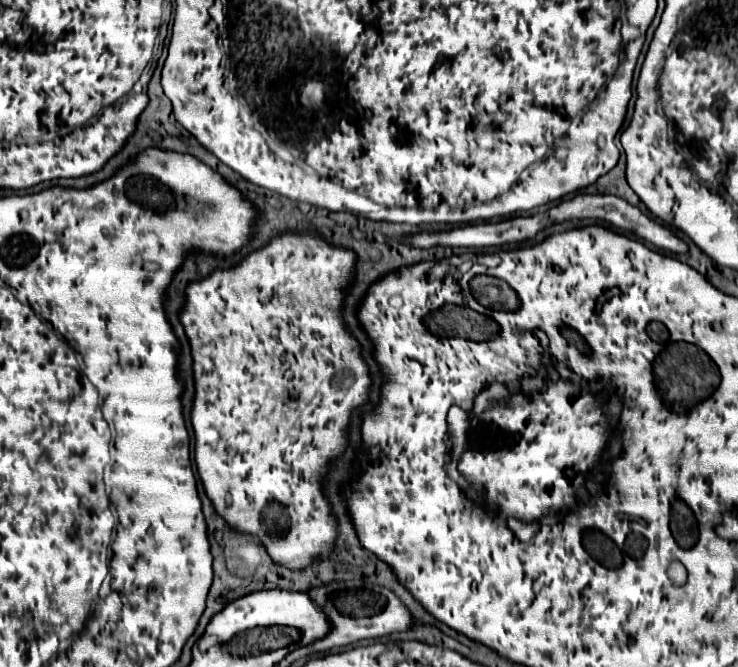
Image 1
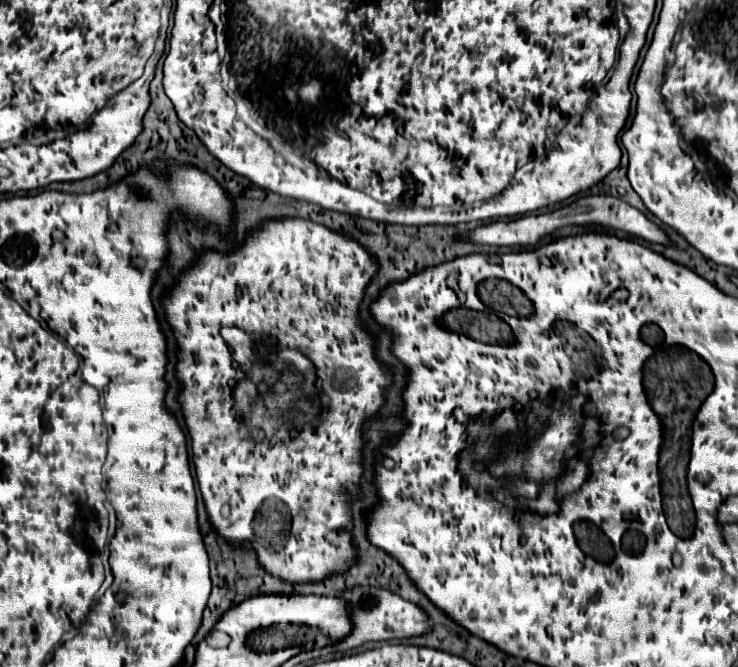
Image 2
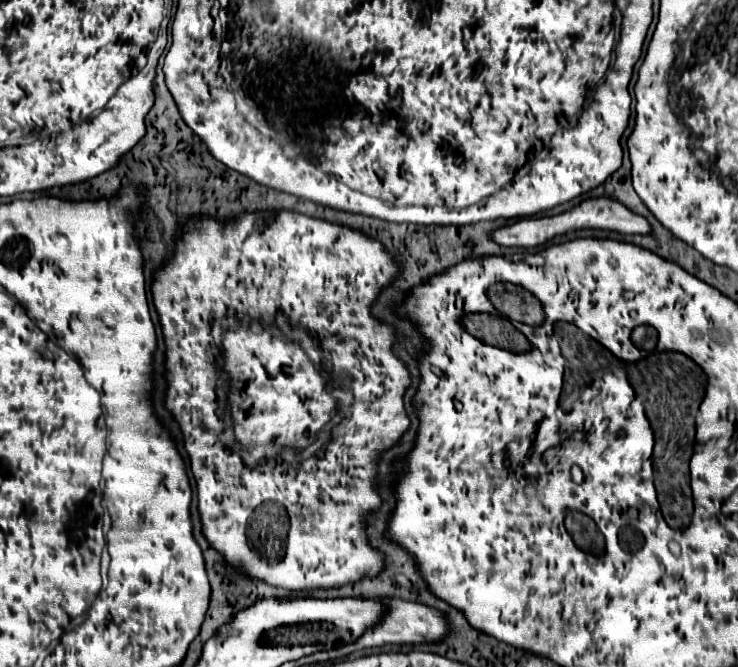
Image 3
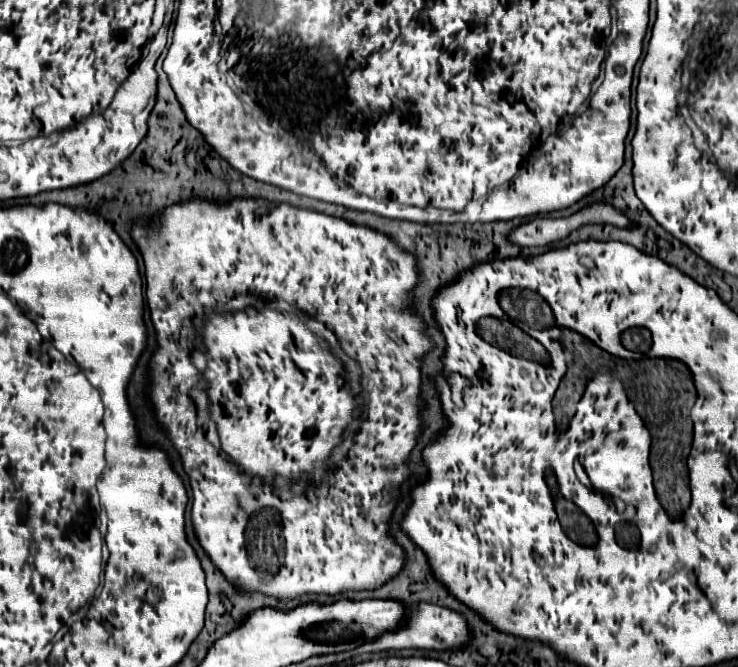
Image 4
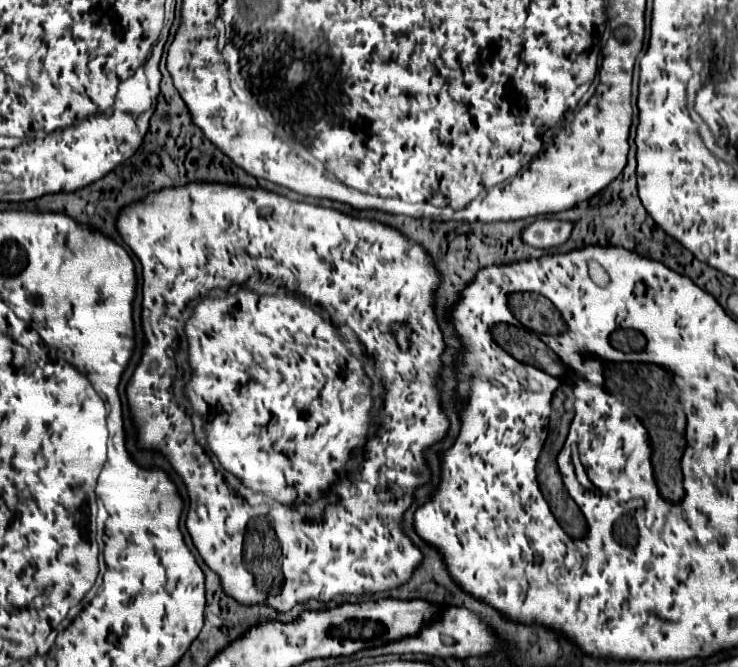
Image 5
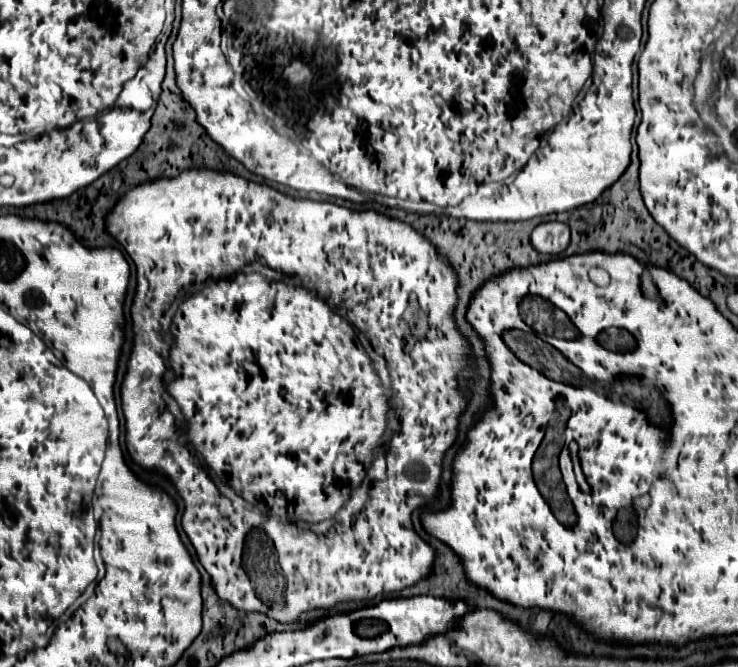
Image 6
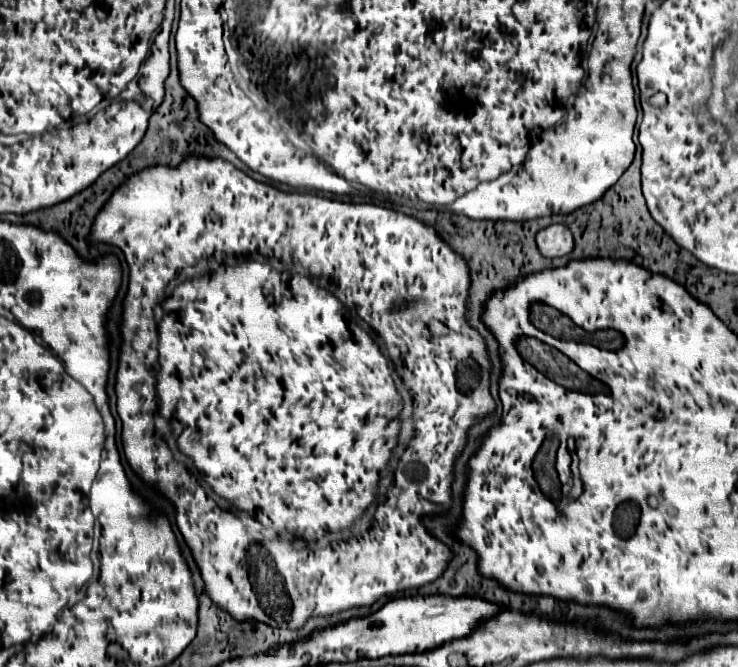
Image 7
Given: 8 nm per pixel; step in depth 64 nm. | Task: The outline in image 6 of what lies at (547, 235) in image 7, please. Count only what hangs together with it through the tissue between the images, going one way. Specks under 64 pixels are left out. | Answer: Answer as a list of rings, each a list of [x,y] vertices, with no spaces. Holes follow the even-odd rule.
[[[546,222],[534,228],[530,240],[542,254],[560,254],[570,244],[570,228],[564,222]]]

